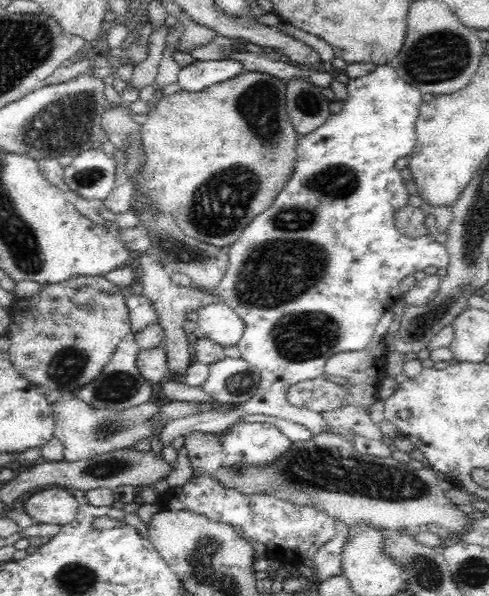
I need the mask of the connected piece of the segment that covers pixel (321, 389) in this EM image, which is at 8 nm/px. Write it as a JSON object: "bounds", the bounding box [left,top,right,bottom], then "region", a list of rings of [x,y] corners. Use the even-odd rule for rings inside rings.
{"bounds":[285,375,347,413],"region":[[[324,375],[291,385],[285,398],[289,405],[313,413],[341,406],[347,396],[347,386],[334,383]]]}

